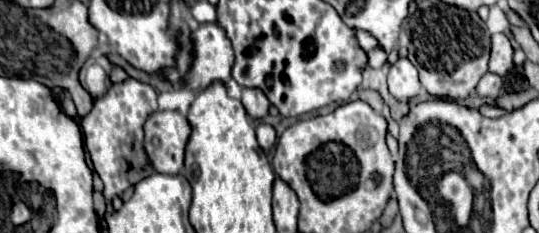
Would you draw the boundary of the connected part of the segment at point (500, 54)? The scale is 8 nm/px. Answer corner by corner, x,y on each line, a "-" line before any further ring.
495,33
491,37
491,59
489,59
489,71
497,75
507,75
513,71
513,47
505,33

